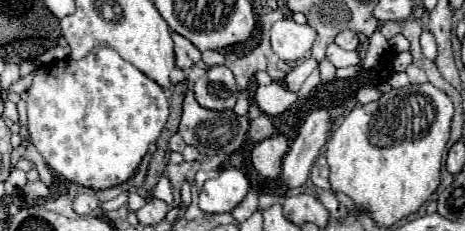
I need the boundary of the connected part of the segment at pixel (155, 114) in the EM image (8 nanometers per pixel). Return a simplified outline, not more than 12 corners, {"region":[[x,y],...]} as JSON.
{"region":[[101,46],[39,70],[31,142],[91,190],[127,182],[167,122],[155,80]]}

